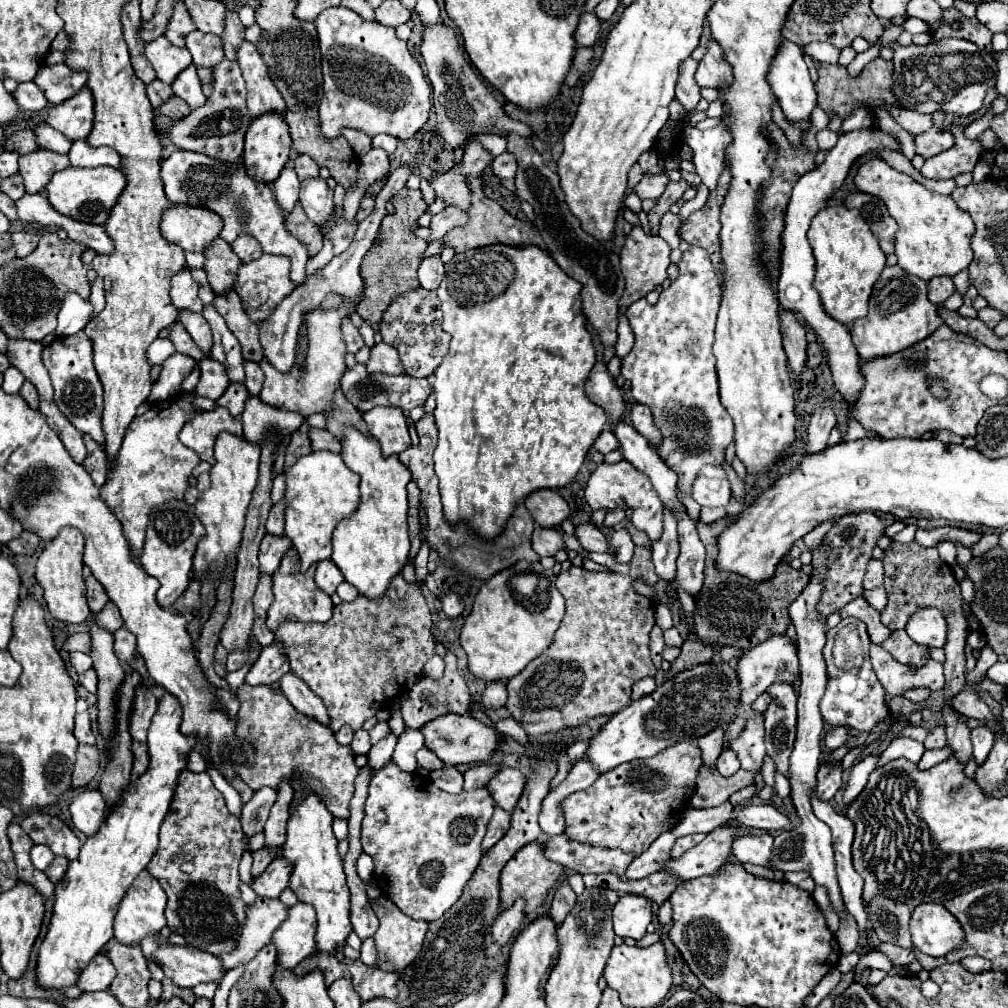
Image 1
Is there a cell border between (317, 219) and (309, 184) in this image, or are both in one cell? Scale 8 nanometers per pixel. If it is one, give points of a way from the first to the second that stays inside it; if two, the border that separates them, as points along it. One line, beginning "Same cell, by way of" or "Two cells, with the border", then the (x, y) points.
Same cell, by way of (320, 206)

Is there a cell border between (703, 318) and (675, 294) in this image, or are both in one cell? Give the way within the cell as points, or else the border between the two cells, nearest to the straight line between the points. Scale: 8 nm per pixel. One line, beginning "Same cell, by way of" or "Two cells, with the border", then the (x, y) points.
Same cell, by way of (703, 317)

